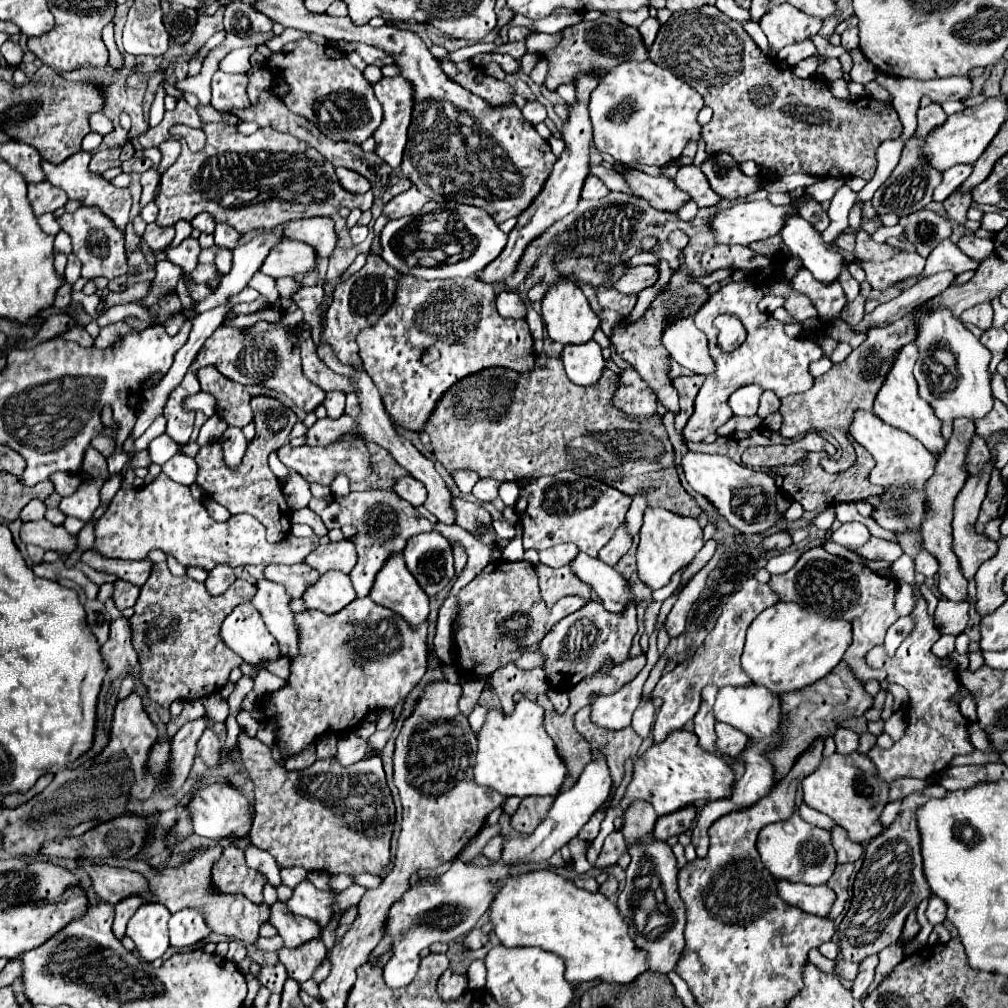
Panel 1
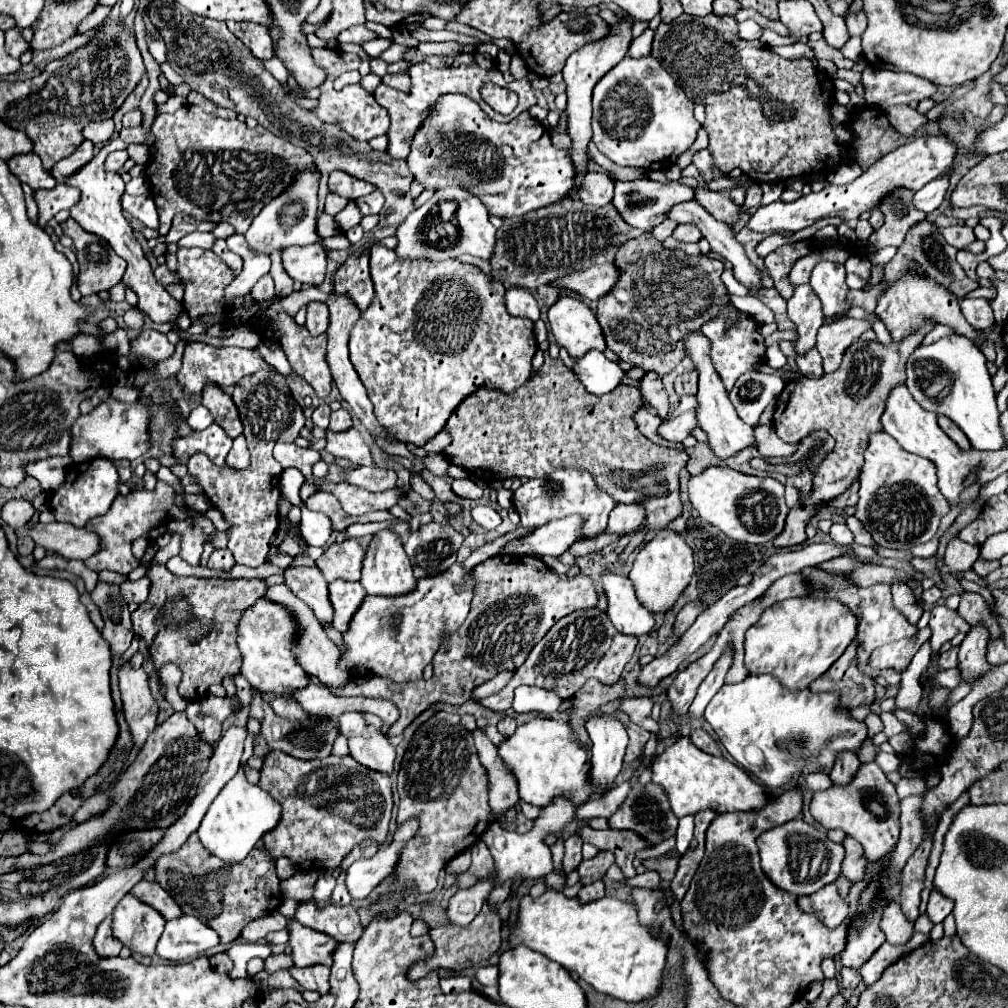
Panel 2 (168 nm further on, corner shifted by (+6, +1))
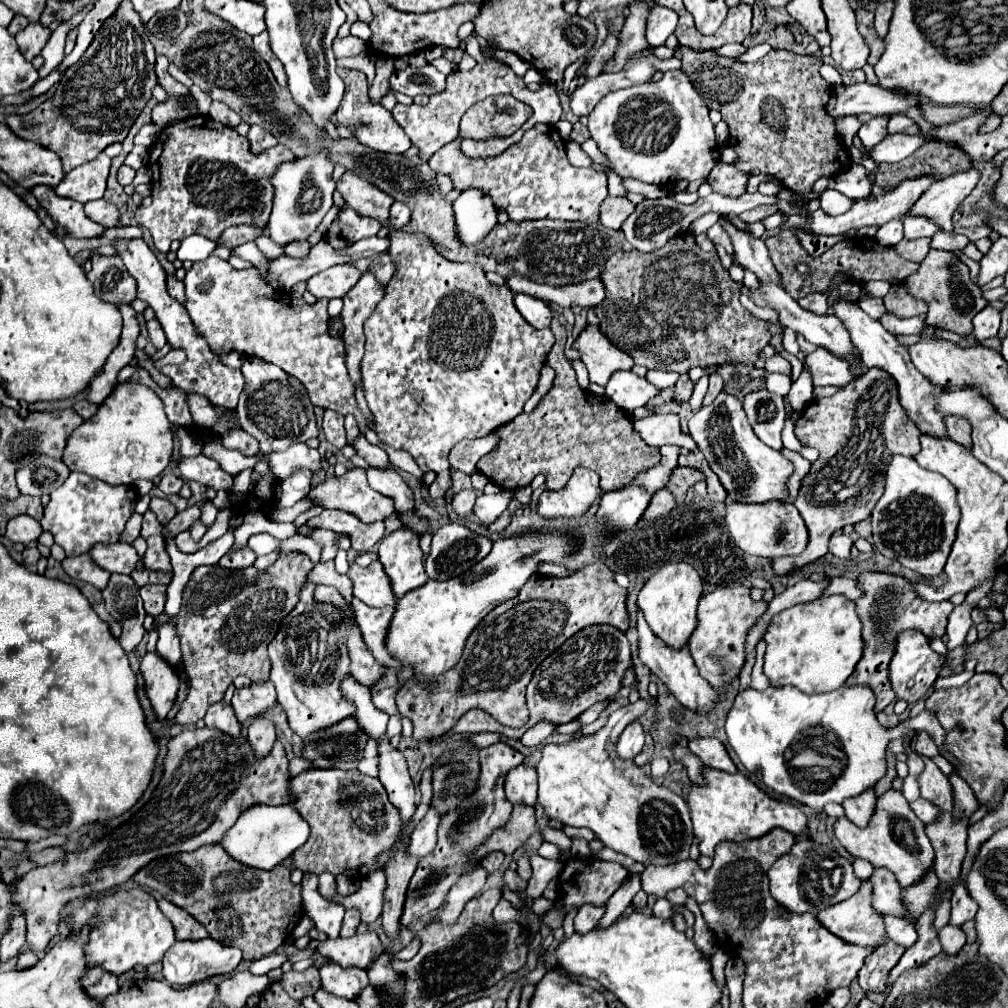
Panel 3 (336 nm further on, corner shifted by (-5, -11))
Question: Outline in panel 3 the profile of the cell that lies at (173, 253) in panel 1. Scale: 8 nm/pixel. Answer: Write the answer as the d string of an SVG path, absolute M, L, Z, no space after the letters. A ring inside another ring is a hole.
M209 256L203 262L195 262L185 276L185 308L191 316L191 322L199 336L203 336L215 356L223 356L229 352L239 352L249 358L259 358L269 364L277 364L287 374L295 376L309 392L311 404L323 410L335 410L339 414L353 414L361 436L367 432L367 418L359 410L355 400L355 384L349 378L349 370L345 366L345 342L341 336L329 336L329 300L317 300L317 304L309 306L303 298L293 298L291 292L281 292L265 284L255 268L235 270L227 260L217 256Z

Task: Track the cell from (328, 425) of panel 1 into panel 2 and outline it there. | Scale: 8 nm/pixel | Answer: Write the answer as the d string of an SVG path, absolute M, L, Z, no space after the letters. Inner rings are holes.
M354 426L344 430L344 432L334 432L334 430L328 428L324 450L328 450L336 458L348 458L354 464L372 466L370 448L364 444L362 436L358 434L358 430Z

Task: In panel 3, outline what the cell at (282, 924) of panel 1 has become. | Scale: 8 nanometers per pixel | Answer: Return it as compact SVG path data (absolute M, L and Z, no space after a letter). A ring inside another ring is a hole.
M331 962L321 966L319 974L321 974L323 990L345 1000L355 1000L363 992L363 988L369 984L365 970L359 970L359 968L343 970Z

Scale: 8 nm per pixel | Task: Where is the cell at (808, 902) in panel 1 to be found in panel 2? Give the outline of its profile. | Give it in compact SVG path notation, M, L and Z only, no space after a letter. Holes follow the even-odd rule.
M834 884L820 888L820 892L798 896L796 902L800 910L808 914L816 914L826 928L838 928L848 916L848 904L838 896L838 890Z

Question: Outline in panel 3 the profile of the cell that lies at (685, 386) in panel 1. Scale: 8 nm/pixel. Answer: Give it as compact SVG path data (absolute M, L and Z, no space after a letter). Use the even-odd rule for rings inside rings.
M711 374L711 378L709 378L709 390L707 390L705 398L703 398L703 406L709 406L721 390L723 390L723 378L719 374Z

